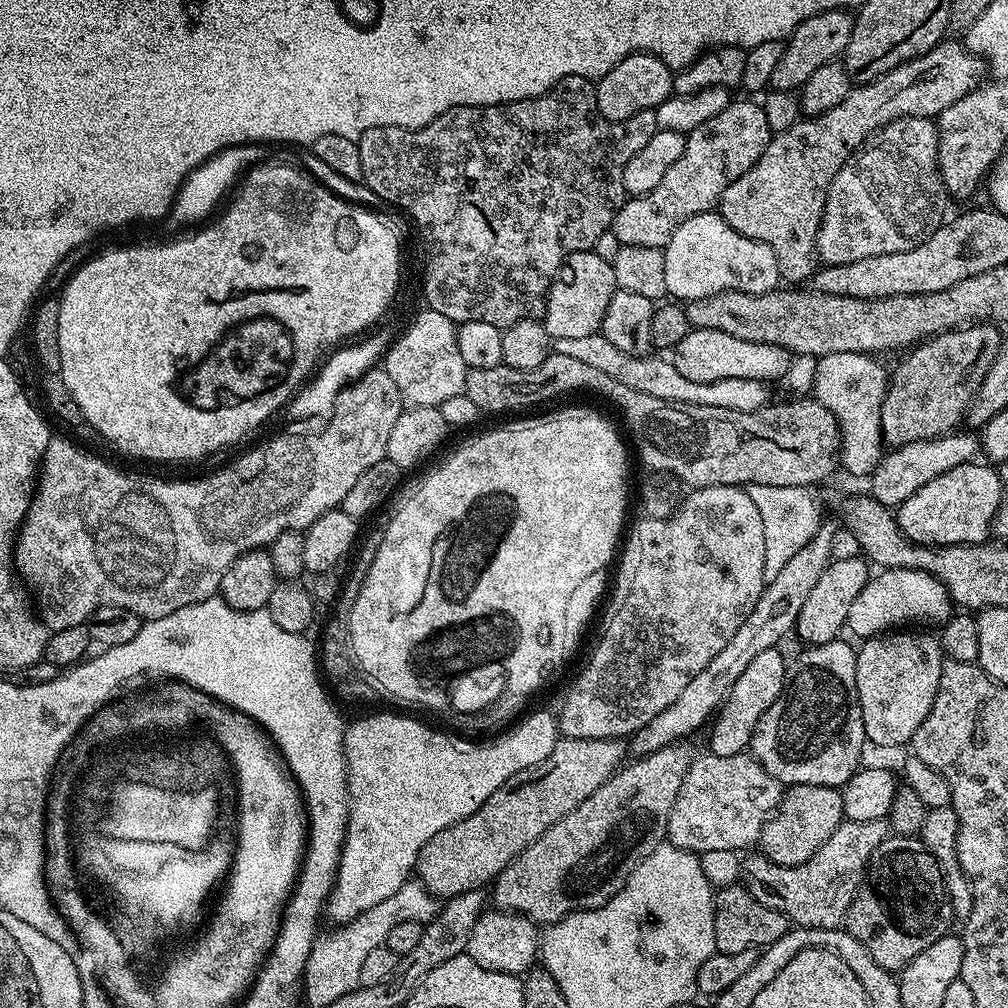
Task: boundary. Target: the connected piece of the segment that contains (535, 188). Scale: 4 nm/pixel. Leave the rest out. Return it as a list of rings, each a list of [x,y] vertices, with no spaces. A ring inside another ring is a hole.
[[[563,76],[552,85],[550,95],[544,96],[544,100],[532,100],[532,104],[493,106],[483,112],[472,112],[472,108],[464,108],[464,112],[452,112],[444,116],[444,120],[436,120],[428,132],[416,132],[416,136],[412,136],[412,132],[396,132],[396,128],[368,132],[368,136],[364,136],[363,172],[366,173],[366,178],[363,183],[378,199],[401,208],[420,227],[433,262],[440,264],[440,268],[428,268],[424,272],[424,300],[428,303],[425,305],[433,312],[446,314],[446,318],[457,325],[473,320],[490,322],[490,326],[498,326],[503,330],[519,320],[540,320],[546,310],[548,288],[566,257],[572,252],[593,251],[598,237],[611,229],[614,218],[626,199],[622,182],[626,162],[630,162],[630,158],[634,158],[634,154],[638,154],[638,150],[642,150],[642,146],[654,138],[657,130],[656,113],[653,110],[642,110],[634,114],[634,118],[608,120],[598,110],[596,85],[593,81],[584,76]]]

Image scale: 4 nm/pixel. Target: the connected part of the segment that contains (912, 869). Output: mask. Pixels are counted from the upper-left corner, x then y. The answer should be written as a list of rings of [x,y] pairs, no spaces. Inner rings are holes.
[[[892,834],[874,850],[843,927],[870,950],[870,958],[878,966],[896,974],[926,946],[934,946],[938,938],[949,935],[948,923],[953,920],[940,863],[924,847],[923,840]]]

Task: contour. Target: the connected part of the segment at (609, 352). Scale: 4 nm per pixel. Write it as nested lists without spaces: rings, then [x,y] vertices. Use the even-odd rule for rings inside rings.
[[[602,335],[590,338],[562,338],[555,341],[554,351],[566,354],[570,358],[578,358],[602,370],[602,374],[610,374],[626,386],[638,390],[642,394],[650,394],[654,398],[662,398],[675,404],[693,404],[694,406],[723,406],[725,410],[749,411],[748,388],[750,382],[746,378],[721,378],[714,382],[690,382],[684,375],[678,374],[671,359],[659,360],[659,355],[631,356],[626,350],[618,350],[611,342],[606,342]]]

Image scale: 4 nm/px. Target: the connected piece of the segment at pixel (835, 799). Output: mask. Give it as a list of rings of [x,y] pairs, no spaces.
[[[793,784],[783,793],[780,807],[769,816],[758,841],[763,855],[778,866],[797,868],[802,862],[814,858],[814,854],[834,834],[844,820],[844,807],[840,789],[830,786]]]

